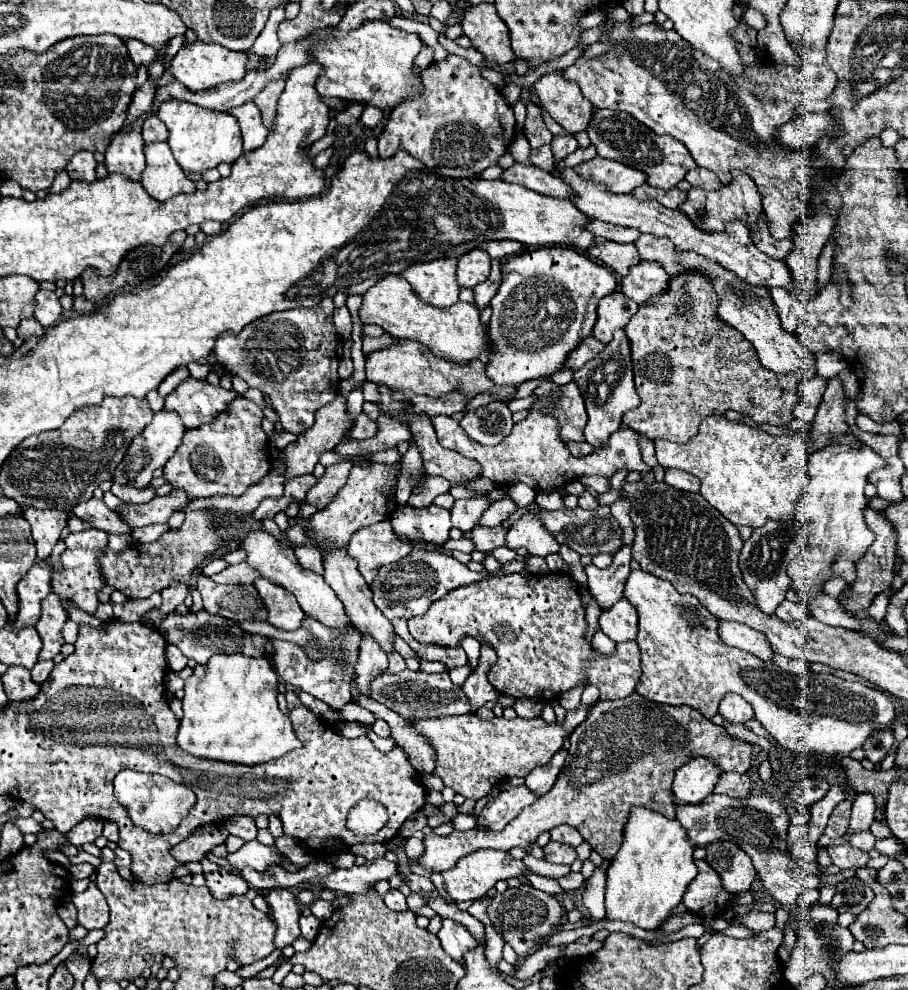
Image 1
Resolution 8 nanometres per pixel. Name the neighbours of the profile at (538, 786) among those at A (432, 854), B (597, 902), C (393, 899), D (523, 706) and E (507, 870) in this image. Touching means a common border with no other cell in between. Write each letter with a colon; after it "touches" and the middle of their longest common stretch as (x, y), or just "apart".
A: touches (557, 776)
B: apart
C: apart
D: apart
E: apart

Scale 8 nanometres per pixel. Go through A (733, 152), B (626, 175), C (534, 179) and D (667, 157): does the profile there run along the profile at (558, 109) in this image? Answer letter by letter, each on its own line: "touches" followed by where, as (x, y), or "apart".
A: touches (579, 89)
B: apart
C: apart
D: touches (590, 119)

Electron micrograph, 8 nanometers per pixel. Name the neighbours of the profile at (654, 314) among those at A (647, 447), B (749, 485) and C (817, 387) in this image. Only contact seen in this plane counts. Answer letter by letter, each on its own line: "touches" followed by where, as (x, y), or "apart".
A: touches (646, 437)
B: touches (693, 436)
C: touches (796, 390)

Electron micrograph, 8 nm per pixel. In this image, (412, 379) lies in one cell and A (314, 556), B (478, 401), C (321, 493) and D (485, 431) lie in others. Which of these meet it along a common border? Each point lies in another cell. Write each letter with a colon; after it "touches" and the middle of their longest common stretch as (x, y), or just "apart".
A: apart
B: touches (483, 393)
C: apart
D: touches (501, 401)

